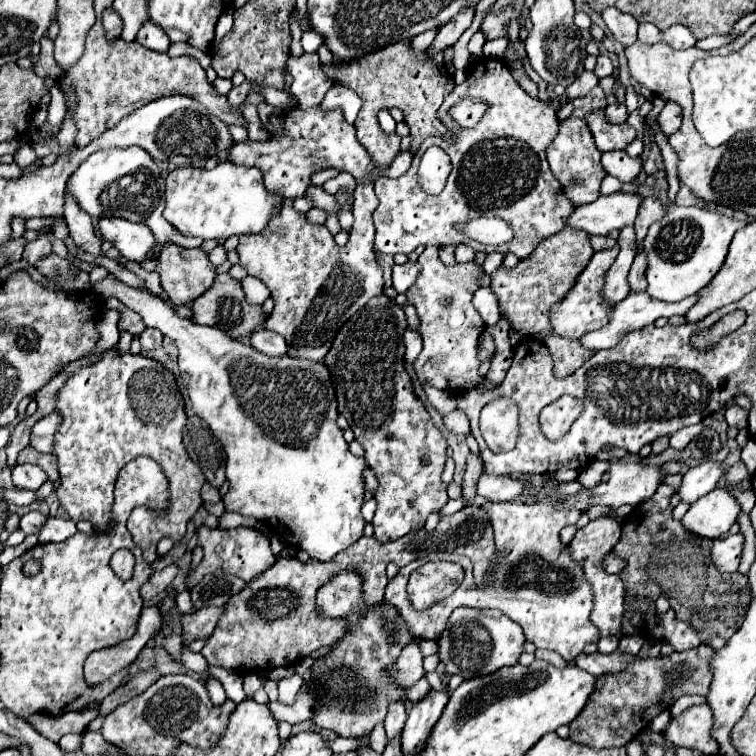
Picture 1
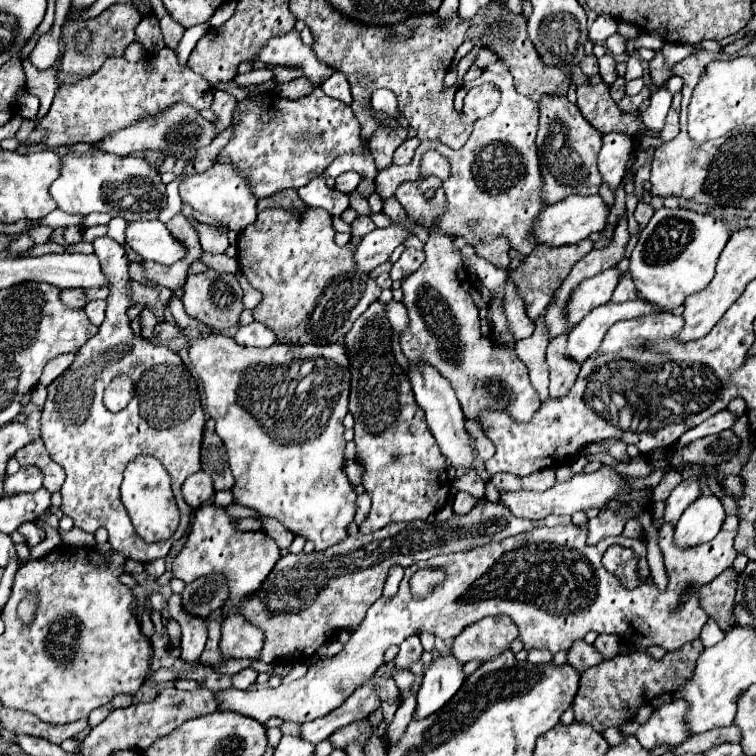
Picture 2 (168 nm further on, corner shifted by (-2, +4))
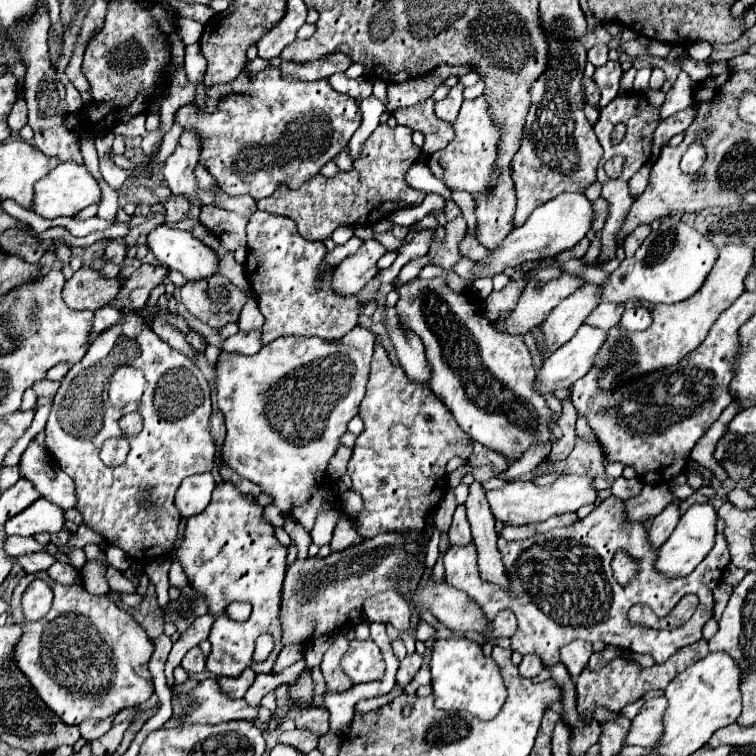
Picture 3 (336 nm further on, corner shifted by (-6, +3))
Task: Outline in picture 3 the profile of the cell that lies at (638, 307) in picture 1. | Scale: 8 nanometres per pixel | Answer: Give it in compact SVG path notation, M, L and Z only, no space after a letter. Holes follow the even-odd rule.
M581 325L579 331L561 345L551 357L547 357L533 381L533 387L539 395L553 393L561 387L571 387L581 379L593 365L593 357L599 351L599 345L605 341L605 331Z

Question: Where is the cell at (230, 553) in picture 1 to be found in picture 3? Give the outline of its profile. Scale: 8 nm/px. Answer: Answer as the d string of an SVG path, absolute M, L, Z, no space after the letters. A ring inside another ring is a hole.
M221 481L211 497L207 509L193 515L185 523L185 533L177 549L177 559L189 579L189 585L207 597L209 613L215 617L209 633L211 653L207 655L207 669L217 677L239 677L245 667L253 667L255 673L271 673L281 643L279 625L279 601L283 589L283 577L287 569L287 549L277 541L275 529L263 519L263 507L255 503L253 495L241 493L231 481ZM233 601L247 601L253 605L253 613L247 621L239 623L227 617L225 609ZM269 633L275 641L275 649L263 663L253 663L255 639Z

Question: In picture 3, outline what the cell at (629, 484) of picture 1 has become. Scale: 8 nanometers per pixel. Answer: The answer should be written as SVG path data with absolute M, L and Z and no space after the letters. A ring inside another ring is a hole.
M561 475L553 485L545 485L545 487L537 487L531 481L513 479L505 487L487 491L485 495L495 521L505 525L531 525L531 523L541 523L553 515L577 511L583 505L595 503L597 491L593 489L591 483L593 483L591 477L579 477L579 475Z

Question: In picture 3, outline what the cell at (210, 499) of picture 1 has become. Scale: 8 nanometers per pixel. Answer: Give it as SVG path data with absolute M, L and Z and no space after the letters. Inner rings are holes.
M211 473L191 475L183 479L175 493L175 507L179 509L181 517L187 519L201 513L209 505L213 489L215 489L215 481Z

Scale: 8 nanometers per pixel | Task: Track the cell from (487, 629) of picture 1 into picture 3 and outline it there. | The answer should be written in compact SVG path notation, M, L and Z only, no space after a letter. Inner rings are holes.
M503 609L493 619L493 637L511 637L517 629L517 619L511 609Z

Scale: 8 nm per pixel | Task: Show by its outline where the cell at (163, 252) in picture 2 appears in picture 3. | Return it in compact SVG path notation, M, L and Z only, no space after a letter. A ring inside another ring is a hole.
M159 225L147 235L147 247L163 265L179 271L187 281L201 281L219 271L219 253L189 231Z

